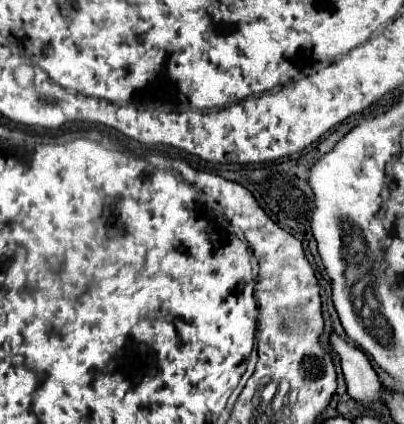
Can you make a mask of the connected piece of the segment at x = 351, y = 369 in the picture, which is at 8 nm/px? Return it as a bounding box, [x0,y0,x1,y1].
[330,334,384,406]

